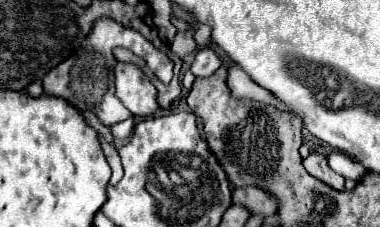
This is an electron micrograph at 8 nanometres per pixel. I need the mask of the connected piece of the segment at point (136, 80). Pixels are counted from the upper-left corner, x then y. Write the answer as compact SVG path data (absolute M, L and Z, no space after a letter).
M116 61L114 77L116 97L132 111L134 117L146 117L158 109L156 87L134 63Z

